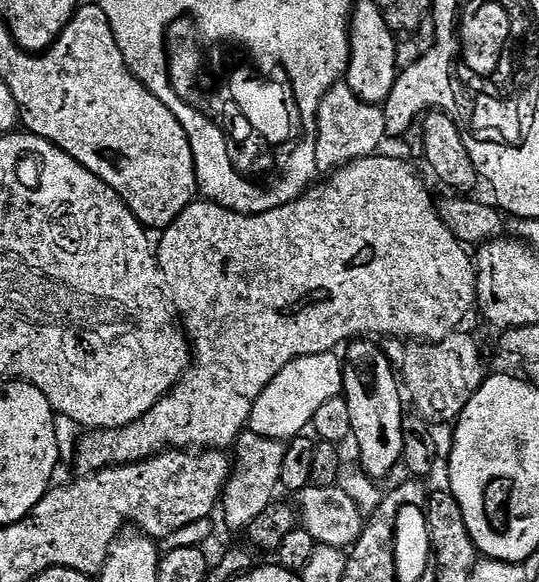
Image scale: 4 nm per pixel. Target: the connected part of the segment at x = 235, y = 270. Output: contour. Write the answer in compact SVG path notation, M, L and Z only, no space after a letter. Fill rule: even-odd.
M375 155L372 157L365 157L359 161L353 161L351 165L344 165L333 170L334 173L327 179L323 185L315 184L313 187L306 190L301 197L296 198L295 201L289 201L286 205L276 206L274 208L266 208L263 213L237 213L234 209L231 209L224 205L217 205L215 201L208 201L205 199L195 199L188 208L184 210L172 223L167 225L165 229L161 230L159 240L156 245L156 252L158 255L158 265L162 268L162 276L166 278L167 288L172 294L172 300L176 306L177 312L180 314L181 320L184 322L185 332L188 334L189 340L192 342L192 364L187 369L186 374L178 380L177 385L170 390L166 396L162 397L156 403L156 407L152 407L152 411L148 411L140 419L136 419L130 425L125 425L119 429L96 429L87 432L83 436L82 440L78 442L78 448L76 450L76 462L78 461L78 473L82 475L89 475L92 473L98 473L102 469L110 469L114 465L131 465L137 461L143 461L149 457L154 457L158 453L164 453L171 449L185 449L201 451L204 449L216 449L219 451L226 451L231 448L241 436L243 430L249 426L250 416L252 415L253 405L256 403L258 397L265 388L268 387L276 375L280 375L286 365L292 363L294 360L300 359L302 356L316 356L321 353L333 353L338 349L337 345L342 345L345 341L353 342L355 339L365 338L367 335L374 335L370 333L379 333L380 336L386 337L410 337L406 339L417 339L422 343L429 343L431 341L443 341L444 338L450 336L451 333L457 333L463 328L462 320L469 315L470 312L475 312L476 302L478 299L478 274L476 272L475 262L472 260L472 253L470 253L465 244L459 241L454 233L450 230L446 224L446 220L442 218L441 212L436 208L436 201L430 198L430 193L426 190L426 185L422 182L422 177L409 165L406 161L401 161L398 157L382 157L383 155Z

